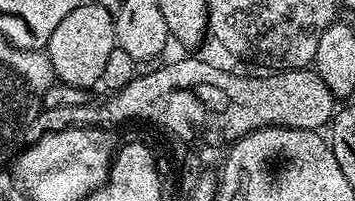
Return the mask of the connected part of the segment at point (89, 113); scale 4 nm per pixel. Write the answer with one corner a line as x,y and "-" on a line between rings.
174,60
163,63
160,70
152,74
135,76
128,86
117,89
103,104
87,102
80,106
43,107
22,128
20,140
29,146
40,142
48,134
60,134
69,128
92,128
95,126
114,126
125,120
151,120
170,132
175,132
182,140
199,140
202,144
223,144
229,146
241,136
254,132
257,128
303,128
309,132
322,130
329,125
336,111
336,97
324,84
313,67
287,68
271,71
271,76
237,76
234,72
225,72
206,60

